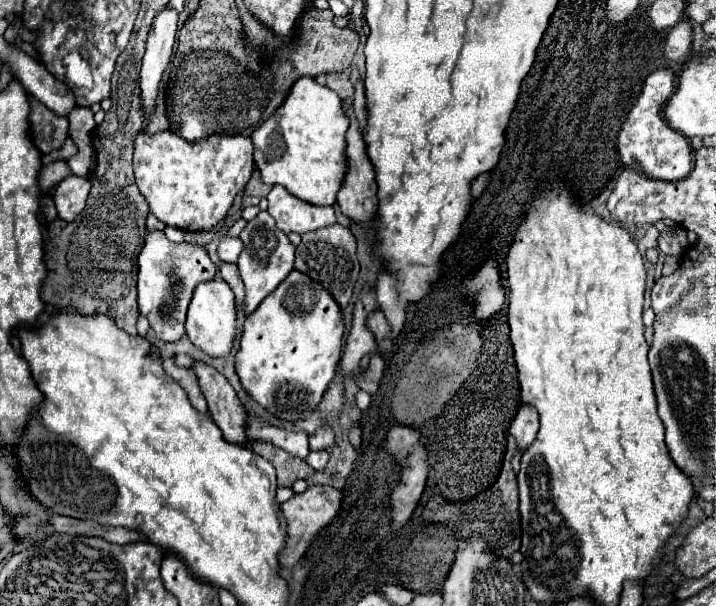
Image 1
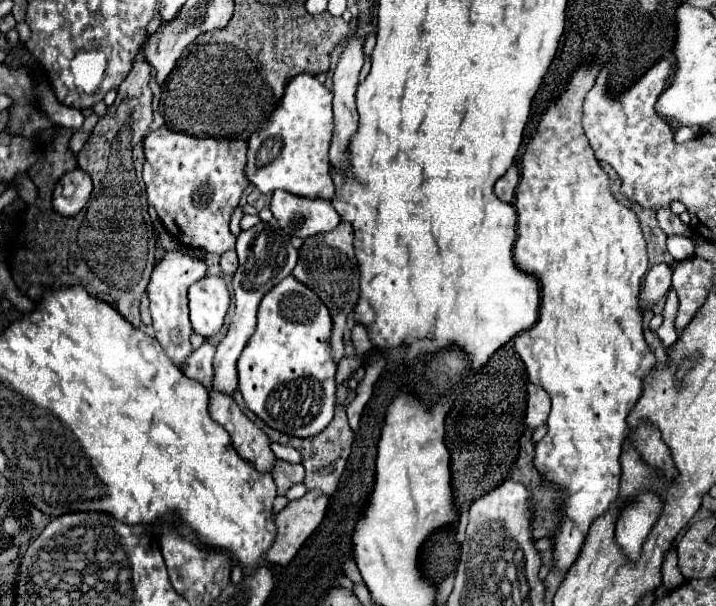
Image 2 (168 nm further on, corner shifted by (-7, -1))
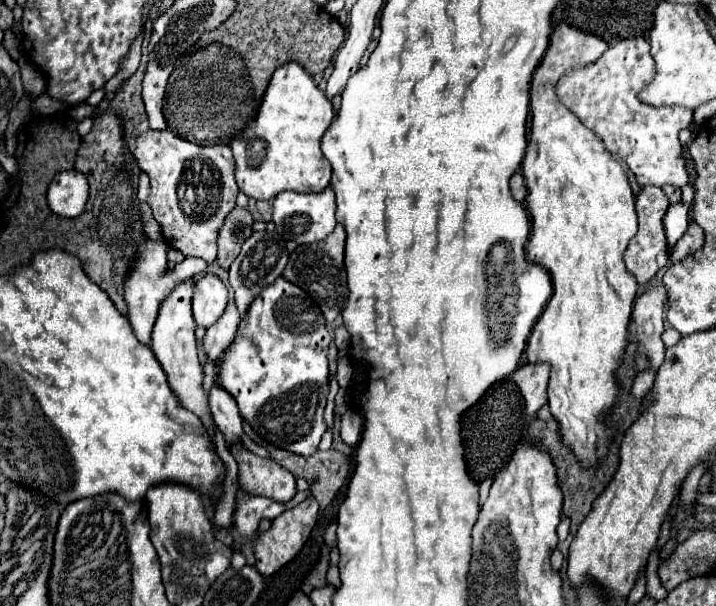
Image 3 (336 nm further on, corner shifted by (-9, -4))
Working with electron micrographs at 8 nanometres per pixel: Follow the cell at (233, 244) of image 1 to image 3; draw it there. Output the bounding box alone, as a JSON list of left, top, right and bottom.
[134,129,240,263]

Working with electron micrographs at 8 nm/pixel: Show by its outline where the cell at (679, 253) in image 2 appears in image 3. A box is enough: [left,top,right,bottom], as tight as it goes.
[664,203,690,249]

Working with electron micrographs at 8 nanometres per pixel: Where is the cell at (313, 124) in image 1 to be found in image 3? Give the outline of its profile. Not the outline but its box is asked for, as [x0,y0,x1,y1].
[232,63,334,199]

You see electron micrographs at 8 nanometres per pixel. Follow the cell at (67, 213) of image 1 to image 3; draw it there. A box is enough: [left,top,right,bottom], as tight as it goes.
[48,171,88,217]

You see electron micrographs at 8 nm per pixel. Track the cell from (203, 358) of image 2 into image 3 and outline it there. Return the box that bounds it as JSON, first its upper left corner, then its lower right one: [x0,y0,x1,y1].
[204,303,238,361]

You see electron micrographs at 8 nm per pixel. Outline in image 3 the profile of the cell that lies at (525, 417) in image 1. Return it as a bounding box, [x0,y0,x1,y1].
[514,365,550,417]

